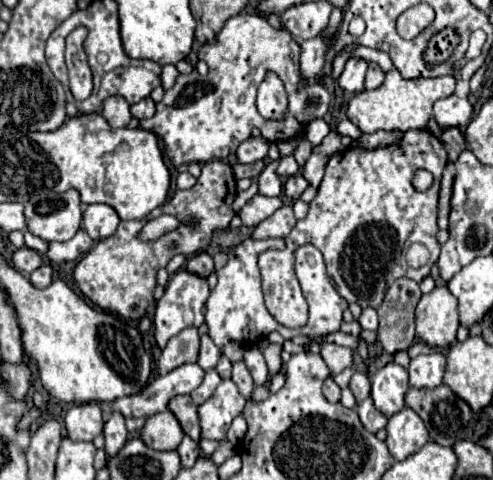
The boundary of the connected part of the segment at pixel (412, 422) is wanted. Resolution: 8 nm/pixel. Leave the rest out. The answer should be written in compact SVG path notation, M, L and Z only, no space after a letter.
M408 406L388 420L386 430L386 444L394 460L406 460L428 442L428 430L422 418Z

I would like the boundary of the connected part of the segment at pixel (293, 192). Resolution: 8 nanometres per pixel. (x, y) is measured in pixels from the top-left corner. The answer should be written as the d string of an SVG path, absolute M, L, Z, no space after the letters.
M296 174L296 176L290 176L290 178L286 180L286 184L284 184L284 194L286 194L288 198L292 198L292 200L298 200L300 194L302 194L306 188L308 188L308 182L304 180L304 176L302 176L302 174Z

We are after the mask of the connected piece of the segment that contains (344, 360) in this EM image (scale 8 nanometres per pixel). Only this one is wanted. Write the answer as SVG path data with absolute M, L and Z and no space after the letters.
M324 344L322 346L322 358L328 364L332 374L342 372L344 368L350 368L354 364L354 352L346 346L338 346L338 344Z

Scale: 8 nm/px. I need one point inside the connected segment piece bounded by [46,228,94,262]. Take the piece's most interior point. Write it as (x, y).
(72, 249)

